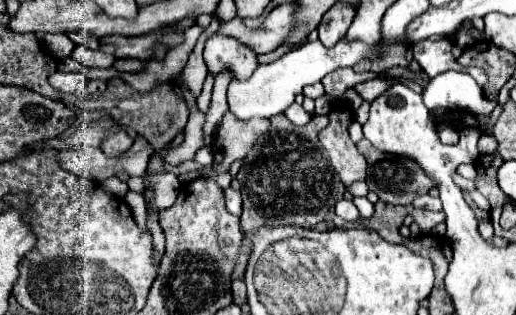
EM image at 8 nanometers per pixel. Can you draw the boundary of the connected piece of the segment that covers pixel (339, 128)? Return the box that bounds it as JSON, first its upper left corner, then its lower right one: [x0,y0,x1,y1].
[318,107,366,189]

